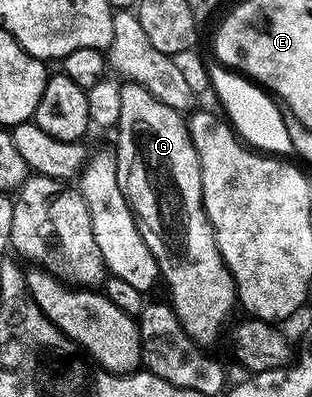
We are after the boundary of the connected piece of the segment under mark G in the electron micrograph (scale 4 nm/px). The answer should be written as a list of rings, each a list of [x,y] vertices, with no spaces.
[[[133,84],[122,85],[122,116],[118,116],[118,124],[114,128],[116,134],[116,147],[114,153],[116,155],[116,167],[118,168],[118,184],[124,188],[124,195],[128,201],[128,207],[136,216],[136,223],[140,225],[142,232],[142,240],[146,240],[146,248],[150,248],[150,252],[154,252],[154,260],[160,269],[160,276],[163,285],[168,285],[168,290],[172,293],[170,297],[170,305],[175,310],[178,320],[182,324],[182,328],[194,339],[201,347],[208,348],[208,345],[215,340],[220,332],[220,325],[224,322],[224,317],[232,310],[232,305],[237,305],[236,285],[232,280],[232,273],[226,268],[226,264],[222,260],[222,256],[216,247],[216,234],[212,230],[212,225],[208,222],[208,217],[204,211],[204,197],[202,196],[202,172],[200,171],[200,161],[198,160],[198,152],[194,148],[194,144],[190,140],[188,125],[183,113],[175,110],[161,100],[155,99],[144,87],[135,86]]]

